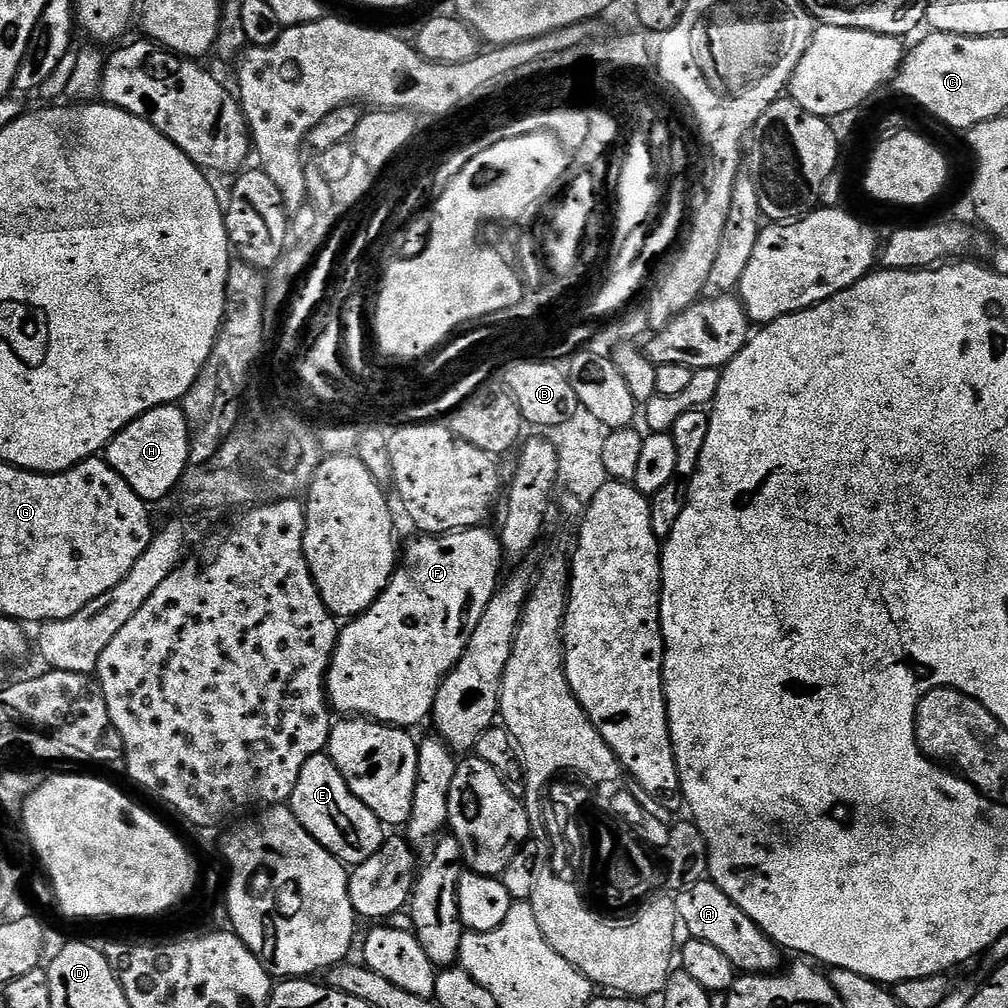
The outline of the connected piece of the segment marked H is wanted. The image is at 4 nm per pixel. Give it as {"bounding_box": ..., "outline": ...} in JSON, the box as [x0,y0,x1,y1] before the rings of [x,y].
{"bounding_box":[106,403,192,502],"outline":[[[179,403],[163,404],[160,408],[150,410],[134,422],[130,422],[109,442],[106,449],[108,465],[124,479],[126,483],[146,502],[165,501],[175,491],[179,480],[190,465],[192,431],[188,424],[189,413]]]}

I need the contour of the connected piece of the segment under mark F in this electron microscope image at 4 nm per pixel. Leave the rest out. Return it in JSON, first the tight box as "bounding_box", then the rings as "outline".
{"bounding_box":[327,526,502,730],"outline":[[[477,526],[474,528],[461,528],[443,534],[424,534],[419,537],[421,540],[414,541],[405,552],[403,549],[402,563],[393,572],[388,589],[377,598],[374,606],[370,606],[361,616],[347,621],[340,628],[340,637],[336,639],[336,649],[328,667],[327,687],[331,707],[337,713],[340,711],[340,714],[347,714],[352,718],[367,718],[375,720],[377,724],[390,724],[394,728],[403,728],[405,730],[415,729],[415,724],[420,724],[423,720],[427,721],[431,717],[434,698],[438,694],[442,682],[448,677],[452,667],[464,657],[466,646],[470,642],[470,634],[474,634],[474,630],[478,626],[490,598],[495,594],[502,580],[502,575],[500,576],[500,560],[502,561],[500,537],[495,531],[487,532],[486,529],[487,527]]]}

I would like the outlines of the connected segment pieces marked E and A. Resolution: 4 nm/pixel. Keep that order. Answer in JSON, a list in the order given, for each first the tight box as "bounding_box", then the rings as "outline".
[{"bounding_box":[290,754,385,866],"outline":[[[326,754],[310,758],[302,766],[290,807],[300,825],[345,866],[366,862],[385,842],[385,825],[352,793],[346,778],[342,778],[338,766]]]},{"bounding_box":[674,878,781,976],"outline":[[[711,878],[694,882],[694,886],[689,888],[679,889],[674,899],[683,931],[685,928],[691,939],[710,942],[710,946],[715,946],[724,957],[730,958],[737,973],[766,976],[781,971],[780,945],[775,944]]]}]

